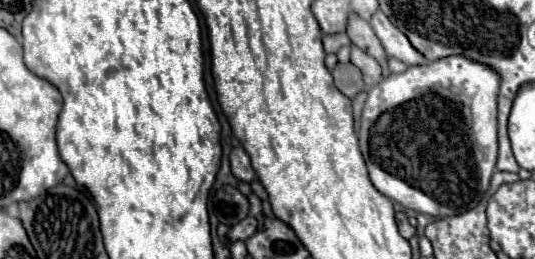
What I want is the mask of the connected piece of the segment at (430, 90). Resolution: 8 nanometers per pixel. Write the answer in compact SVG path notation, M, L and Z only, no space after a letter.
M445 56L429 64L409 66L405 72L389 74L375 84L367 94L359 130L361 154L373 186L403 208L433 218L459 216L475 208L489 190L497 162L499 82L497 72L489 64L477 64L467 56Z

